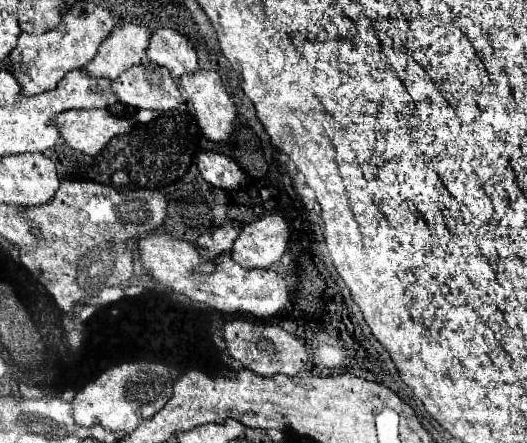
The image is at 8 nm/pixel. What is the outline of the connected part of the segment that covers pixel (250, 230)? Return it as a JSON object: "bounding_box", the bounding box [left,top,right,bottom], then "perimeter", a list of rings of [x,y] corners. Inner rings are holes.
{"bounding_box":[231,215,289,269],"perimeter":[[[265,215],[241,227],[231,247],[231,257],[243,269],[267,269],[281,261],[289,239],[289,223],[281,215]]]}

